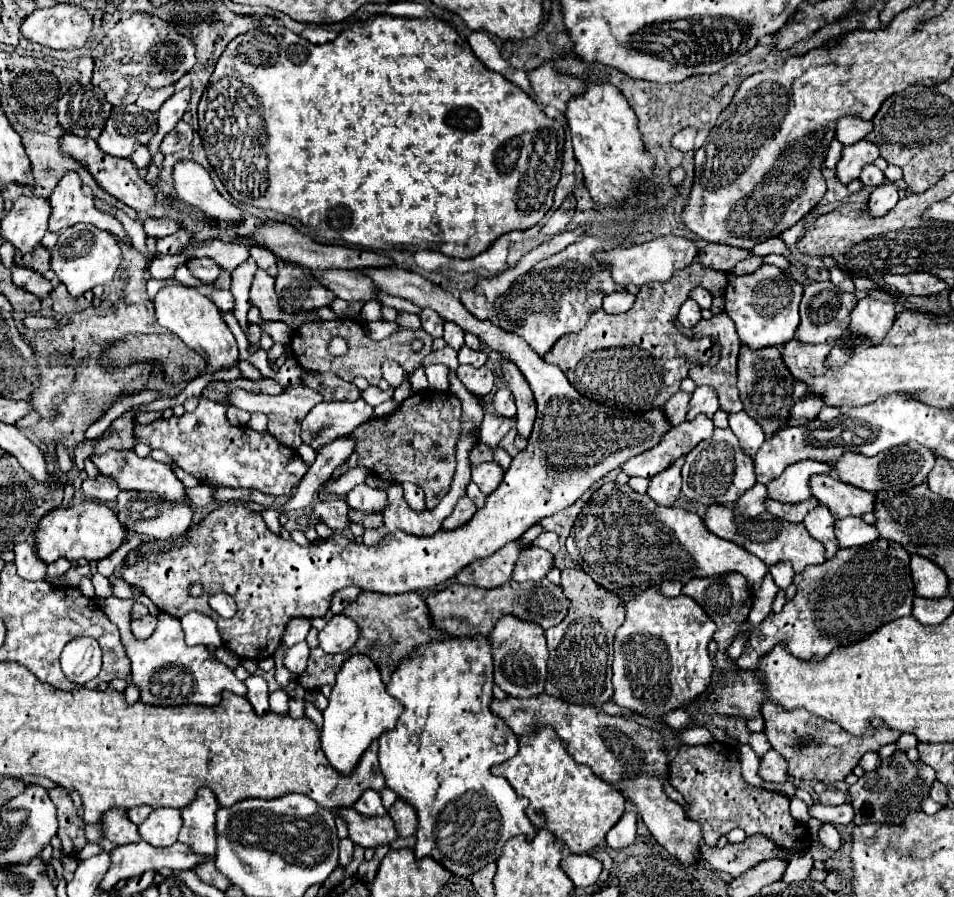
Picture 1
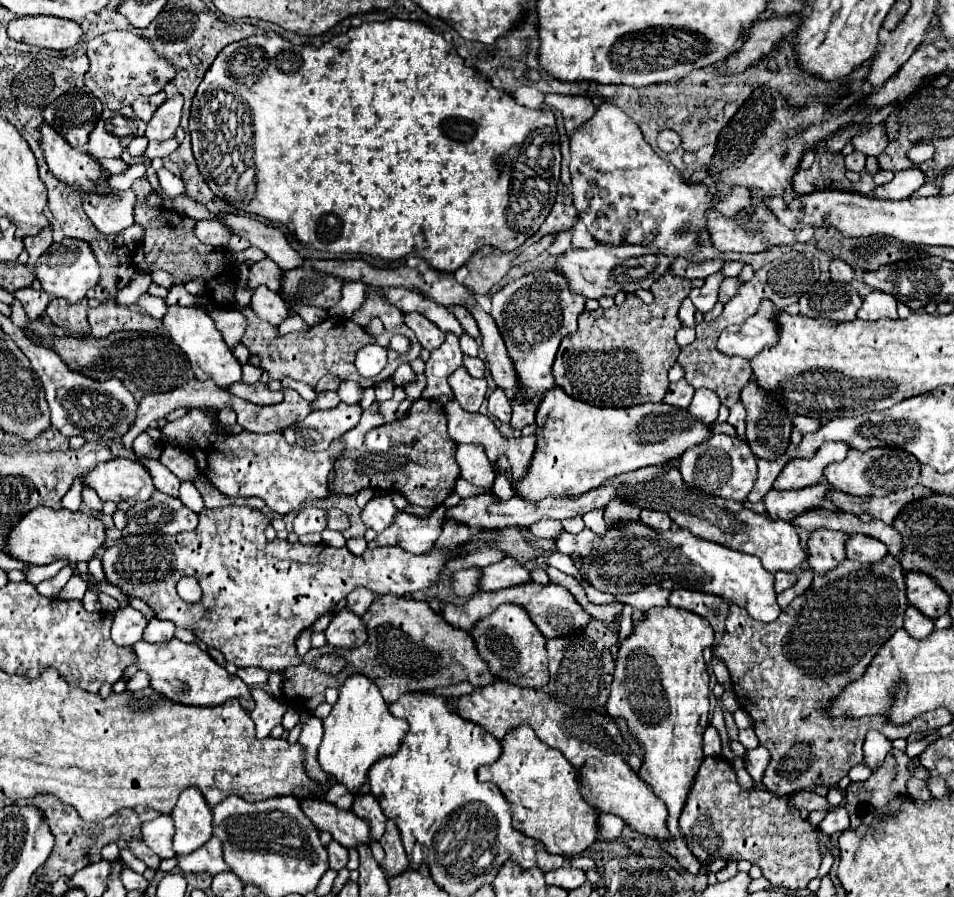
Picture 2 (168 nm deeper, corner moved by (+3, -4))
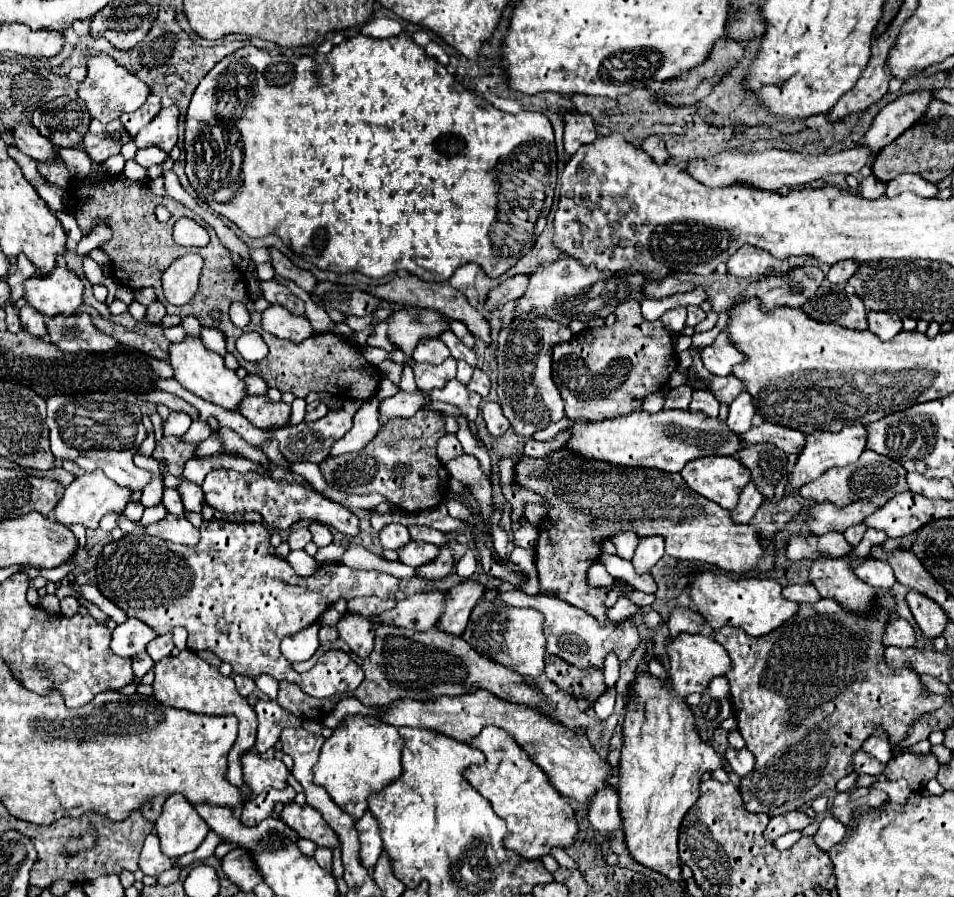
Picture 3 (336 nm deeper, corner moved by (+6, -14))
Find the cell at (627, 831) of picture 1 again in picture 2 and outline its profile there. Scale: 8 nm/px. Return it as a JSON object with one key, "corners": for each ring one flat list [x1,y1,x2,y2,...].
{"corners":[[599,814,597,816,597,826,599,826,599,838,601,840,615,840,617,836,621,836,621,830,625,826,625,822,613,814]]}

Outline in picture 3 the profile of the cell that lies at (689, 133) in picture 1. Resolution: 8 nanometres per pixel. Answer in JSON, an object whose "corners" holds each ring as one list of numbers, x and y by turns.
{"corners":[[650,136,644,140,642,150,656,162,656,164,664,164,668,160,668,152,666,152,666,144,662,138,658,136]]}

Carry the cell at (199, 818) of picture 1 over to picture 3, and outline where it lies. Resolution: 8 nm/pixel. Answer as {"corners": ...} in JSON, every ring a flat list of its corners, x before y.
{"corners":[[182,794,168,796,156,822,156,834,162,850,172,860,186,852,194,852,208,832,210,828,206,822,202,822,196,808]]}

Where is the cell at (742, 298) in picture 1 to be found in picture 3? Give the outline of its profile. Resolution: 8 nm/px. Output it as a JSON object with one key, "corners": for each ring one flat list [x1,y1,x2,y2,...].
{"corners":[[724,330,714,344,702,348,702,362,712,374,728,376,736,364,744,362,744,354,736,350,736,346,730,342,728,332]]}

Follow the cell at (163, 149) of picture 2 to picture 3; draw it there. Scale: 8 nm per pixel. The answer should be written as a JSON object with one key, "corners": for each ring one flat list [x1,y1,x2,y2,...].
{"corners":[[150,146,150,148,138,150,134,162,140,164,140,166,144,166,144,168,150,168,150,166,154,166,154,164,162,164,164,158,166,158,164,150,158,150,158,146]]}

